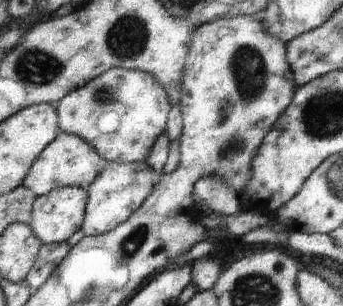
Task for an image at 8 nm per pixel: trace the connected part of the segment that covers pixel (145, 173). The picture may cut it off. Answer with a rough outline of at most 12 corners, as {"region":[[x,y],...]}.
{"region":[[108,162],[87,187],[81,230],[112,231],[150,195],[146,162]]}

